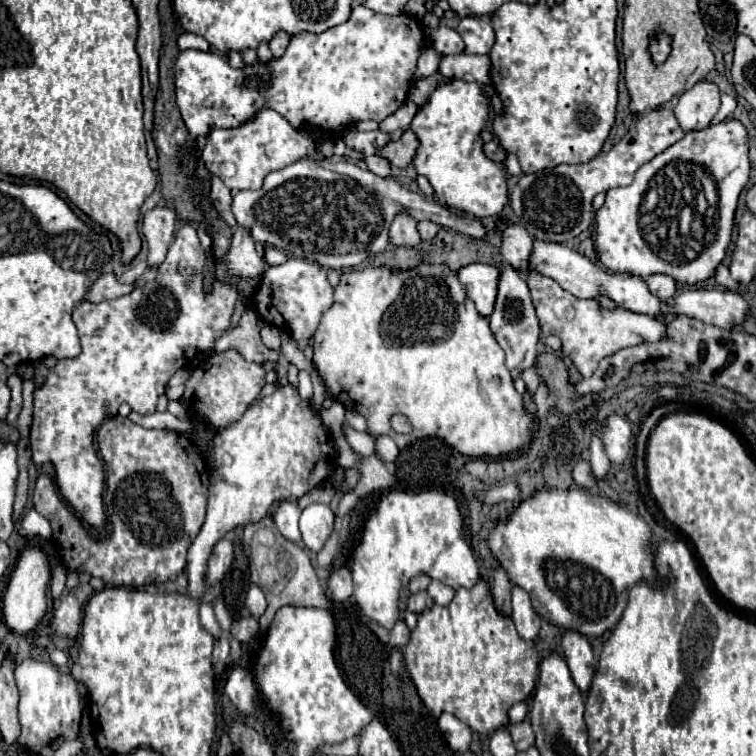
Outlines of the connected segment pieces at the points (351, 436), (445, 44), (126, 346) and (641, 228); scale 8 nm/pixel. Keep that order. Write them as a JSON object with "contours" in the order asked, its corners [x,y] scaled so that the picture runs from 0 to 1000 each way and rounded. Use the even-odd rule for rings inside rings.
{"contours":[[[[459,560],[454,562],[454,573],[459,575],[459,583],[462,583],[462,589],[467,591],[467,597],[470,597],[472,602],[488,604],[488,602],[496,599],[496,594],[493,594],[493,581],[491,581],[485,573],[475,573],[475,570],[470,570],[467,565],[462,565]]],[[[581,36],[581,38],[562,38],[575,67],[583,73],[610,73],[615,67],[615,57],[610,52],[610,46],[599,38],[591,36]]],[[[245,295],[234,306],[231,319],[226,321],[218,348],[213,348],[213,353],[208,356],[194,353],[194,358],[179,372],[181,380],[176,388],[149,398],[134,398],[128,401],[128,411],[123,411],[123,401],[118,398],[104,401],[102,409],[97,411],[97,425],[107,443],[107,459],[110,459],[107,470],[99,472],[97,478],[89,475],[75,478],[75,483],[65,488],[60,507],[46,515],[46,544],[44,544],[44,560],[38,573],[44,612],[46,615],[54,615],[60,610],[70,612],[73,639],[81,657],[97,671],[97,676],[107,684],[107,689],[126,702],[134,702],[142,694],[142,681],[136,668],[139,618],[136,610],[128,604],[128,594],[123,583],[126,570],[131,567],[139,552],[155,546],[160,533],[171,533],[171,538],[187,549],[205,546],[208,528],[218,520],[218,512],[229,499],[229,493],[239,488],[247,478],[253,478],[258,470],[276,464],[284,456],[284,451],[295,443],[295,438],[303,433],[316,388],[313,382],[292,372],[282,374],[282,385],[276,390],[269,388],[269,374],[266,374],[269,337],[271,332],[266,327],[261,306],[250,295]]],[[[975,157],[954,160],[951,165],[938,165],[933,173],[914,173],[890,194],[880,197],[874,205],[864,208],[858,216],[843,224],[840,237],[829,247],[816,247],[803,253],[800,271],[790,279],[790,340],[795,351],[808,361],[829,361],[840,366],[858,366],[866,361],[877,361],[890,366],[896,374],[919,377],[946,364],[946,356],[962,337],[967,311],[970,311],[970,290],[975,279],[975,266],[980,253],[991,239],[991,197],[988,197],[988,173]],[[927,234],[927,279],[919,279],[919,290],[901,290],[903,250],[919,250],[917,239]]]]}

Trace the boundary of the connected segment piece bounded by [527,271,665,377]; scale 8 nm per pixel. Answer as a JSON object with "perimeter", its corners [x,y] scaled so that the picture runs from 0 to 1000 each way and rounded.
{"perimeter":[[[700,358],[697,374],[700,374],[705,403],[708,403],[708,411],[713,419],[716,440],[734,443],[742,448],[742,470],[747,470],[758,478],[758,483],[763,485],[769,499],[784,496],[784,491],[790,488],[790,480],[798,472],[811,470],[811,464],[837,459],[837,456],[848,454],[848,448],[864,451],[864,448],[874,448],[874,443],[880,443],[877,425],[869,425],[858,417],[837,414],[837,411],[829,411],[821,406],[813,406],[811,411],[806,411],[806,409],[795,406],[790,396],[763,396],[753,385],[742,382],[731,369],[726,369],[710,358]]]}

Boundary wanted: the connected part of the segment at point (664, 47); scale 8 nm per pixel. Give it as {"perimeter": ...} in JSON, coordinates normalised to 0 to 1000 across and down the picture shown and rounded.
{"perimeter":[[[866,44],[858,49],[858,73],[866,86],[880,83],[888,70],[888,49],[880,44]]]}

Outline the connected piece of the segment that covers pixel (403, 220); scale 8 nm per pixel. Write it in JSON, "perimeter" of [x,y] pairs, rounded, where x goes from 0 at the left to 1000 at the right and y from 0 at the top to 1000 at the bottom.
{"perimeter":[[[536,282],[525,284],[517,298],[517,306],[515,306],[515,319],[525,327],[552,327],[557,321],[557,313],[552,306],[552,292]]]}

